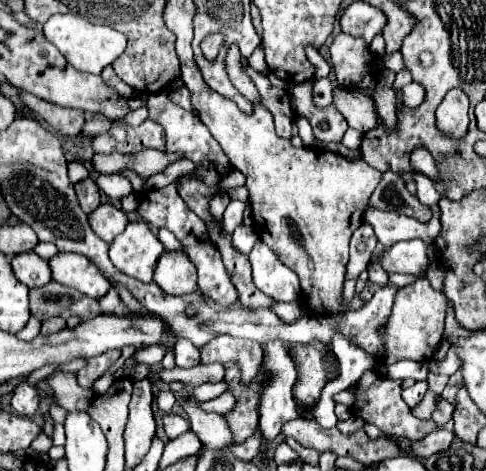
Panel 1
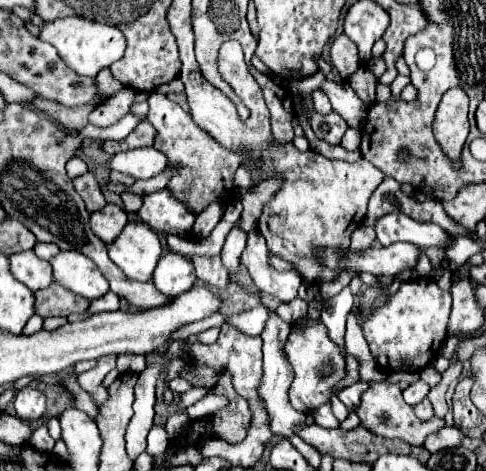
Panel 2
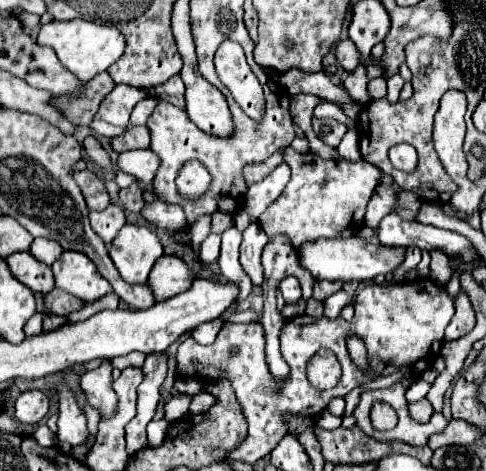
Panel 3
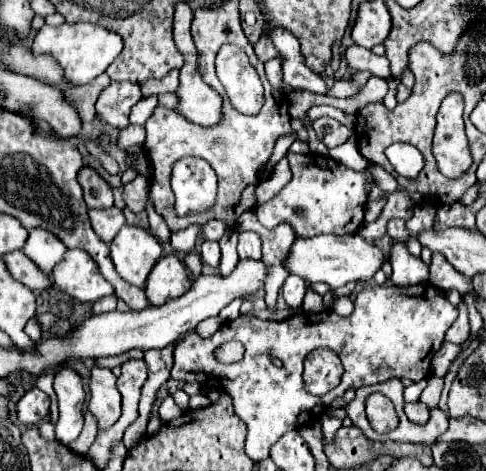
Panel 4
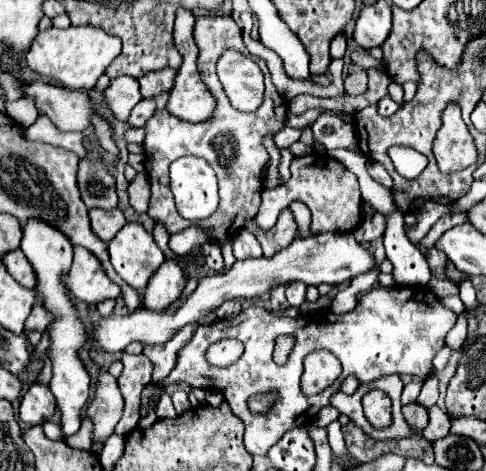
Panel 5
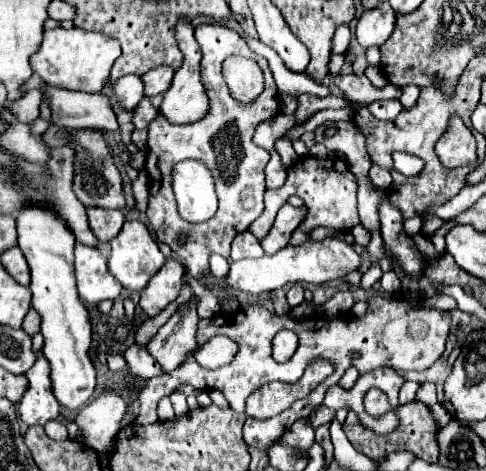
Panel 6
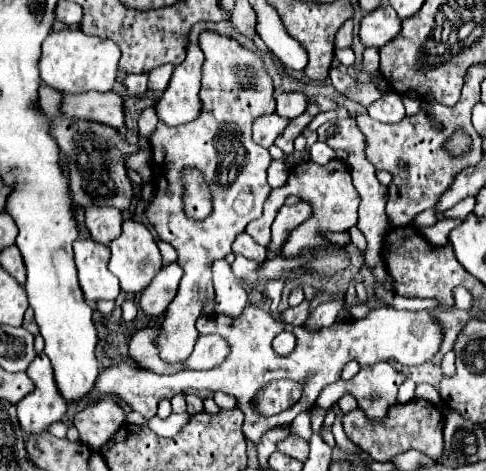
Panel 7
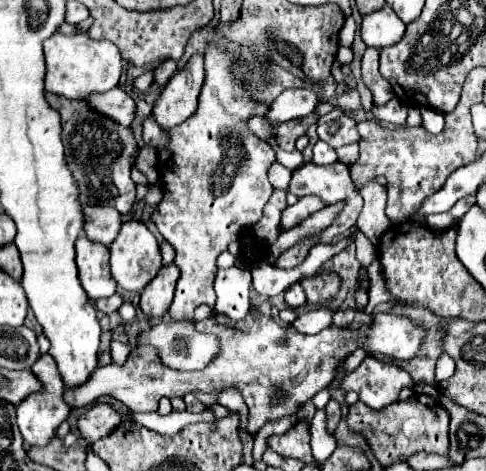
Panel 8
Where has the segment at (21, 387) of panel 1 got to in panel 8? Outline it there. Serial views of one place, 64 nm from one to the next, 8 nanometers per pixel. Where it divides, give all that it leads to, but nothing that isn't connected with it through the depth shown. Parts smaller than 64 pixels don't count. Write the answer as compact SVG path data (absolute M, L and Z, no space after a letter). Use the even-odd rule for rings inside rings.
M42 354L38 358L38 362L30 370L44 384L44 388L42 388L42 392L32 394L26 400L22 400L22 404L18 406L18 428L22 432L22 438L24 438L26 446L40 446L42 448L42 446L52 442L52 438L56 436L58 426L66 420L66 416L70 412L70 406L64 404L64 400L62 400L64 382L62 382L58 366L56 366L56 362L54 362L54 358L50 354Z

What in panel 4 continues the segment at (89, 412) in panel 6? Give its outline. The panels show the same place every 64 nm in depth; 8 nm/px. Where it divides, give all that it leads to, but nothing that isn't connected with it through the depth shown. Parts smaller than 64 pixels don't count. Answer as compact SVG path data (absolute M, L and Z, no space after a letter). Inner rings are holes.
M92 368L90 376L90 402L88 410L98 420L98 430L106 432L118 422L122 398L116 388L116 376L108 368Z

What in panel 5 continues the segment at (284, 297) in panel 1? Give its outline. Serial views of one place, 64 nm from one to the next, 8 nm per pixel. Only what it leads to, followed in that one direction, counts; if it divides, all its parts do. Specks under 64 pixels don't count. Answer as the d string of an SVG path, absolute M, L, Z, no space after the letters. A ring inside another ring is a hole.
M242 228L240 232L234 234L232 250L234 250L234 256L237 260L258 258L263 255L261 245L256 240L256 236L246 228ZM292 282L286 288L286 298L290 306L300 306L304 302L304 294L306 294L306 286L300 282Z

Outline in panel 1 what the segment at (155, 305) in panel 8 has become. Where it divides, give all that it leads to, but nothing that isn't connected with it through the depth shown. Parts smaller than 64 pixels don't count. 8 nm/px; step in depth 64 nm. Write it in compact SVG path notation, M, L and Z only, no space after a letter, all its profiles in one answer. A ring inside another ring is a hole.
M164 252L156 264L154 282L168 294L184 296L196 292L196 268L184 252Z

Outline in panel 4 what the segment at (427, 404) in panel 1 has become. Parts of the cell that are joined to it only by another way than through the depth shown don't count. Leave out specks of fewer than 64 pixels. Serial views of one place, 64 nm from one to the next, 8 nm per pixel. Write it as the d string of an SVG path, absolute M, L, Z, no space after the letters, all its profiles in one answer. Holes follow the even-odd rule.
M412 402L412 404L404 404L406 408L406 416L408 420L412 420L414 424L426 424L430 418L430 410L426 404L422 402Z

